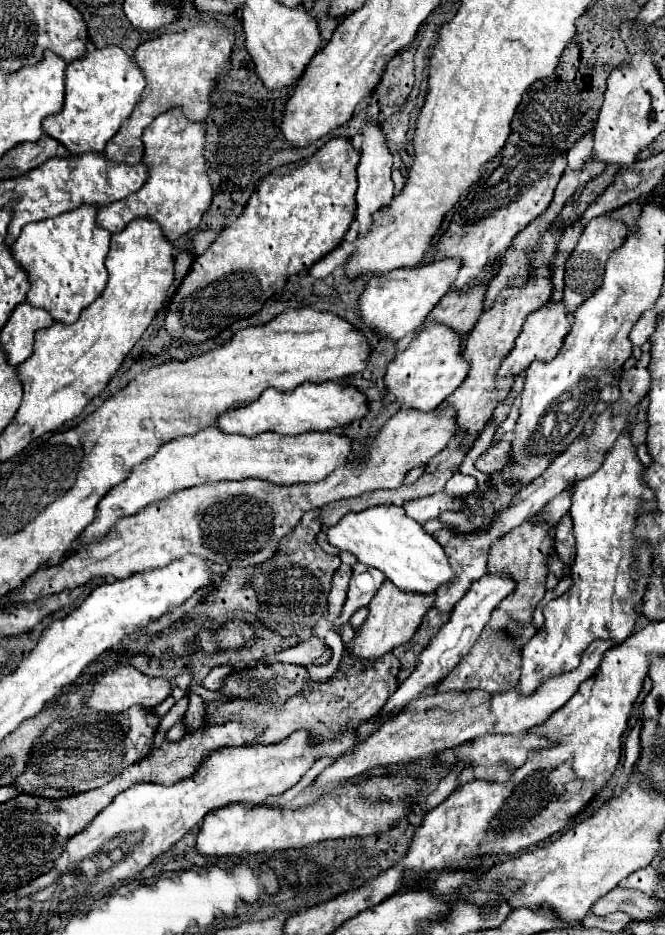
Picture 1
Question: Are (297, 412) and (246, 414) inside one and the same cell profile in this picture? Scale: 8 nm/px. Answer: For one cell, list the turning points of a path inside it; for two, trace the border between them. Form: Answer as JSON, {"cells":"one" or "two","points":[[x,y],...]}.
{"cells":"one","points":[[272,412]]}

